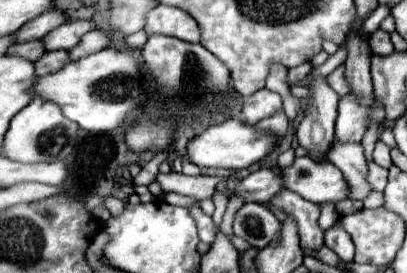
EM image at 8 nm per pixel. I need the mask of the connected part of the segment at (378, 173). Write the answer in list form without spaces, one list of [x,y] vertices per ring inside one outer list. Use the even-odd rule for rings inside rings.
[[[368,160],[368,176],[366,176],[366,180],[368,180],[372,190],[382,192],[384,186],[386,186],[386,180],[388,180],[388,170],[378,166],[374,160]]]

